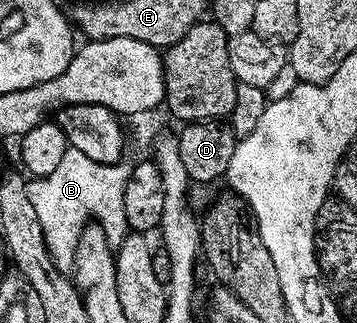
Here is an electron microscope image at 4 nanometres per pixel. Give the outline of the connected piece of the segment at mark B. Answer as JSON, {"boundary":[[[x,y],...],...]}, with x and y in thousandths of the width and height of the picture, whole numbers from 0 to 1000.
{"boundary":[[[199,464],[171,483],[171,508],[160,508],[148,533],[95,554],[78,573],[76,604],[92,625],[132,774],[160,833],[188,842],[207,827],[210,771],[246,678],[286,700],[314,768],[331,765],[361,721],[350,669],[350,570],[367,542],[367,514],[350,505],[336,495],[317,514],[297,514],[272,495],[249,495],[238,471]]]}

